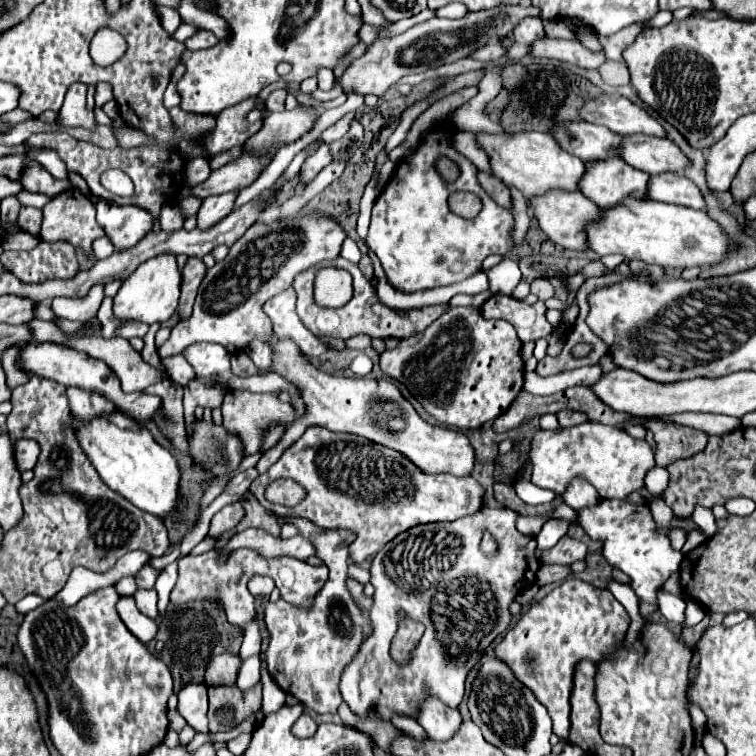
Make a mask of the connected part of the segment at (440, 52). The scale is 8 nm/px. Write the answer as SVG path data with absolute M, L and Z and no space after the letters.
M499 5L493 9L481 9L477 13L467 13L461 19L441 19L431 17L429 21L417 23L415 27L407 29L405 33L393 39L377 39L363 57L355 59L345 75L341 77L341 85L345 93L357 91L361 95L373 93L381 97L391 85L395 85L401 77L411 73L423 73L427 69L435 69L445 63L453 63L461 57L471 55L475 49L497 41L497 37L511 37L513 25L525 17L541 17L539 9L521 7L521 5Z

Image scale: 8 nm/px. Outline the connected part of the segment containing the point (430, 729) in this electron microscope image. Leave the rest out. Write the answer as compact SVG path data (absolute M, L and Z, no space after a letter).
M427 693L427 697L419 705L417 723L427 731L431 739L447 741L457 733L461 715L457 709L449 709L443 701L439 701L439 697Z

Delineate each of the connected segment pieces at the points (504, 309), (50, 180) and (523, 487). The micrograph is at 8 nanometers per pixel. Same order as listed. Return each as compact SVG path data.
M491 295L483 307L481 307L483 315L487 319L505 319L509 321L515 331L517 337L525 343L525 341L539 341L539 339L547 339L553 331L551 323L545 319L545 303L537 301L535 305L527 305L523 301L517 301L515 297L507 297L507 295Z
M29 161L29 165L25 165L25 173L21 175L21 183L27 191L45 193L49 197L55 197L55 195L63 193L71 185L67 179L63 179L63 181L55 179L47 169L43 169L35 161Z
M517 481L517 483L515 483L515 491L517 491L517 495L519 495L525 503L529 503L529 505L551 503L553 499L557 499L553 491L549 491L549 489L541 489L541 487L535 487L535 485L529 483L529 481Z

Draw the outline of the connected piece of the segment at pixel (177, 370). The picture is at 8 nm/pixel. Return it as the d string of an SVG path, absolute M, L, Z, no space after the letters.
M173 355L173 357L167 357L167 359L161 359L161 363L165 365L165 371L171 377L171 381L177 383L177 385L185 387L195 377L193 367L185 361L183 355Z

